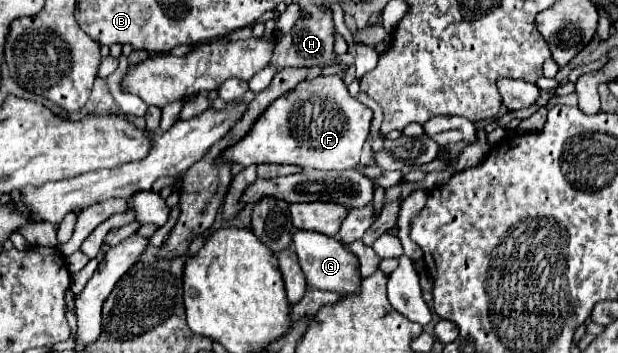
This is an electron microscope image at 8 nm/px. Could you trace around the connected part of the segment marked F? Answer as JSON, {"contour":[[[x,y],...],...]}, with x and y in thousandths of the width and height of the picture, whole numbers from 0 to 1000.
{"contour":[[[515,215],[482,238],[463,272],[443,283],[414,340],[408,368],[356,453],[405,465],[479,465],[508,482],[563,482],[583,459],[583,431],[599,385],[602,312],[586,300],[560,255],[550,215]]]}

